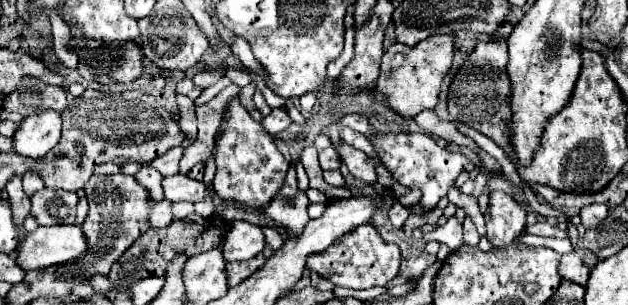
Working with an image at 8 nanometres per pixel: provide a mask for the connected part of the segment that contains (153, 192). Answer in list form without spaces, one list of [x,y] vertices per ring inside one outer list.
[[[143,165],[143,169],[135,177],[139,177],[141,183],[147,183],[149,201],[153,205],[157,205],[157,203],[163,201],[163,197],[165,197],[163,195],[163,175],[157,169],[153,169],[151,165]]]

